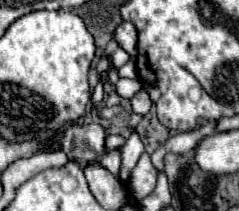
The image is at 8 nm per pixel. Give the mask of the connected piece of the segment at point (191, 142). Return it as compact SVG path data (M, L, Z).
M208 122L208 124L204 124L204 126L198 128L198 130L183 132L172 136L172 138L162 146L162 150L164 150L164 152L184 154L193 150L204 136L210 136L210 134L214 134L214 132L216 132L216 122Z

